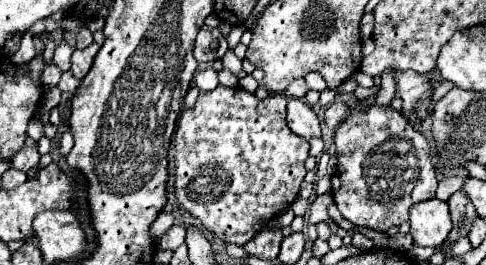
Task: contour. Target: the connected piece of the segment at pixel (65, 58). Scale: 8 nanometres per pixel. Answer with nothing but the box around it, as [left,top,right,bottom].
[53,40,74,72]

